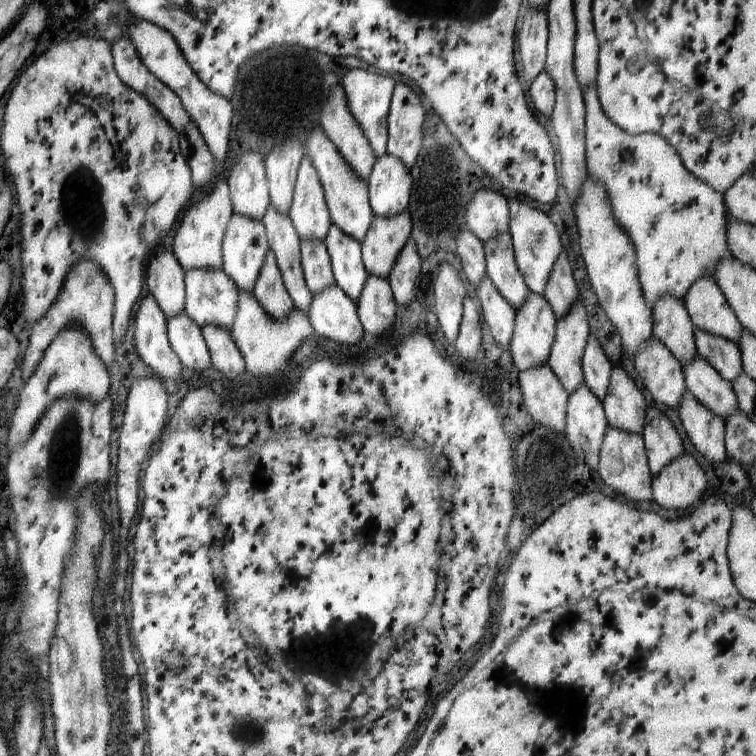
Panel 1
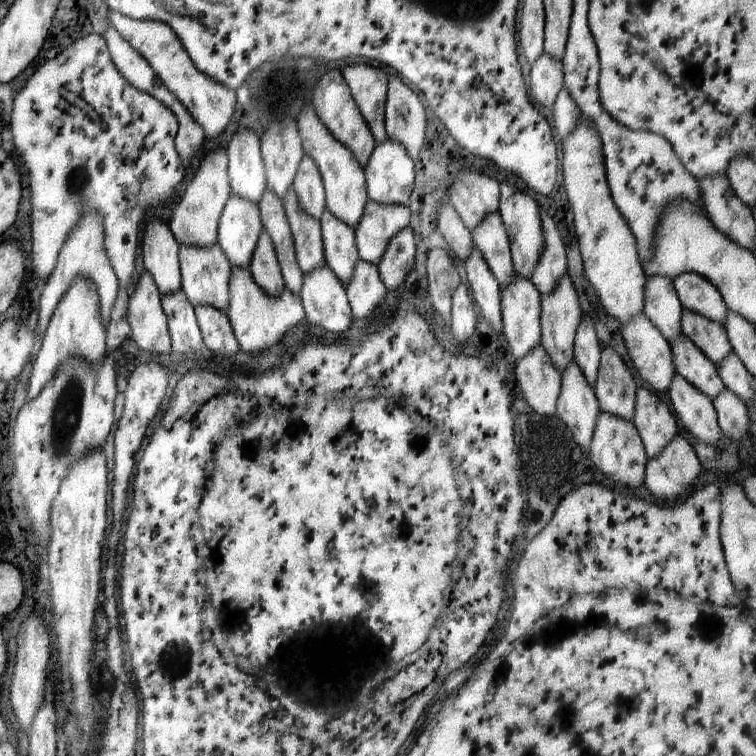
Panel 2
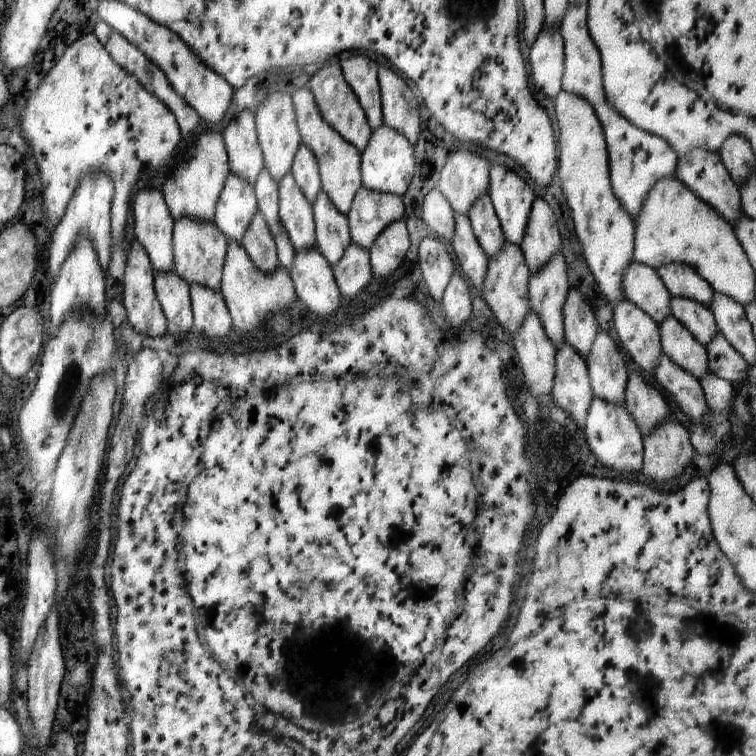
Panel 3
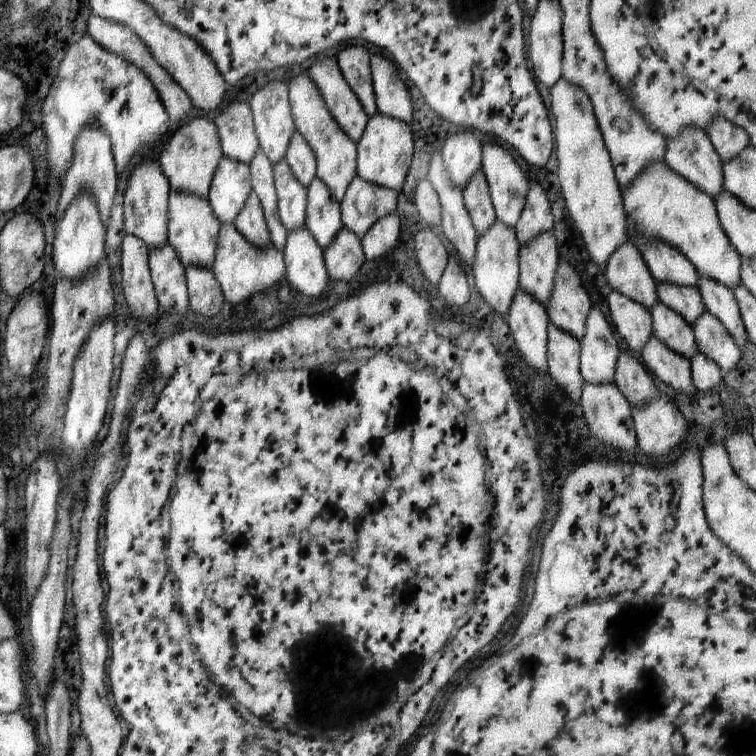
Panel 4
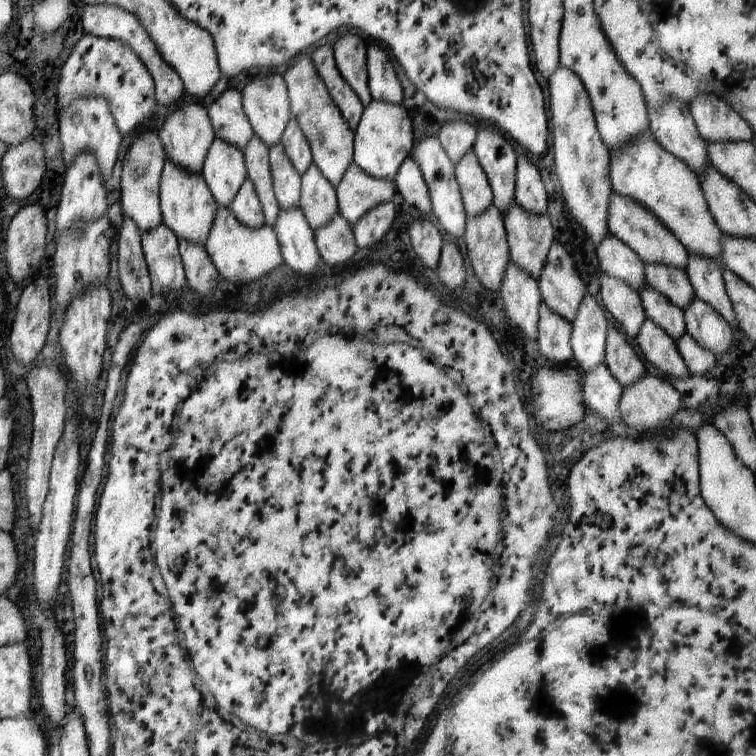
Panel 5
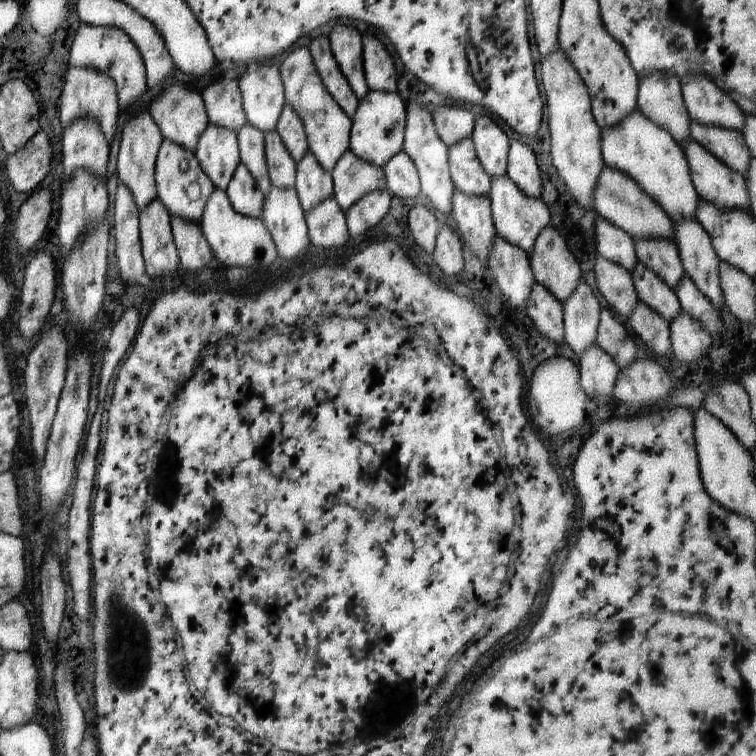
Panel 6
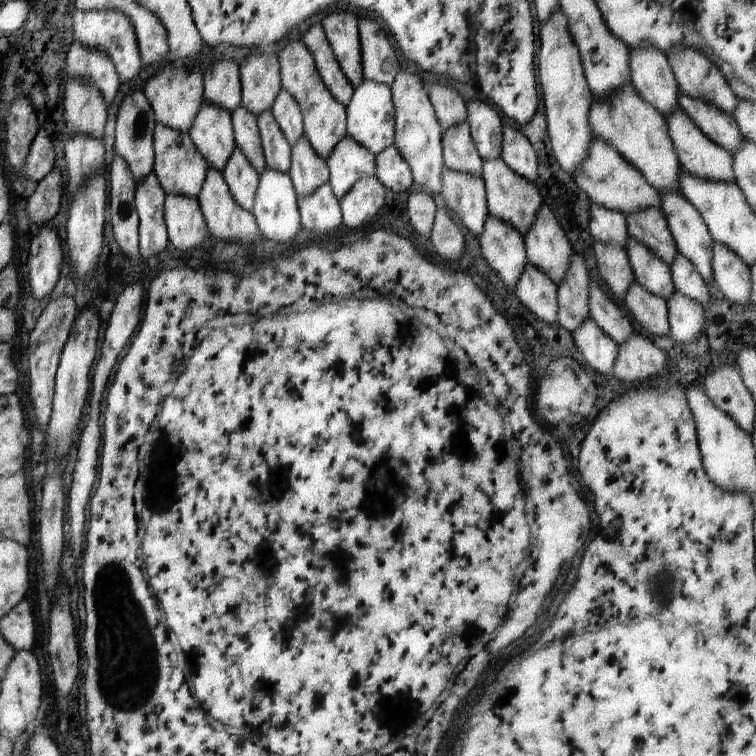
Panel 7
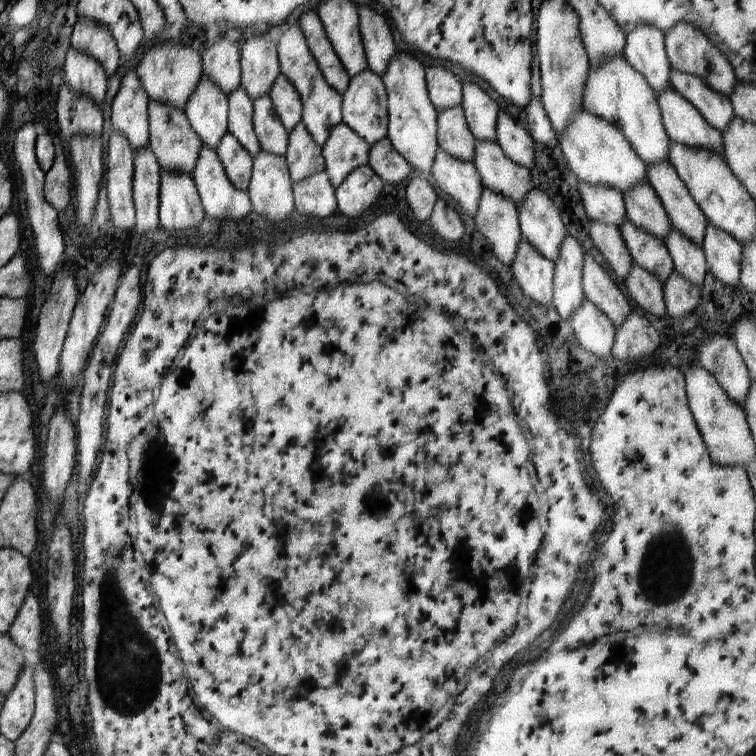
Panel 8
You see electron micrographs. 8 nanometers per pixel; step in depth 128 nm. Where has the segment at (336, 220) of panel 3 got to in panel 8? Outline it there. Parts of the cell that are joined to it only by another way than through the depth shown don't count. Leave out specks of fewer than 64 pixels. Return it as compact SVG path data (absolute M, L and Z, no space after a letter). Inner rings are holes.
M302 120L289 132L285 158L293 183L325 170L323 150L314 142Z

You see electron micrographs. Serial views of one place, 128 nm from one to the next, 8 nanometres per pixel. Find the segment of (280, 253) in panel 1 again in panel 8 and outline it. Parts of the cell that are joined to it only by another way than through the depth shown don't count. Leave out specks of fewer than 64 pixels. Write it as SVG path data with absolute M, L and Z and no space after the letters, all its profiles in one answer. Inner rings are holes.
M242 86L227 95L228 99L228 130L234 138L256 158L261 150L253 123L253 101Z

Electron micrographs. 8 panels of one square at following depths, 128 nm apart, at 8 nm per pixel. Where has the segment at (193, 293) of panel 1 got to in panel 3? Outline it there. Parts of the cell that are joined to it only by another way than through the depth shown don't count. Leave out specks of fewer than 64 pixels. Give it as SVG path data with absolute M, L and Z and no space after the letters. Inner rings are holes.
M188 216L174 221L174 270L189 285L202 284L206 288L219 292L226 248L228 248L228 239L218 230L218 226L214 222L200 222L200 220L194 220Z

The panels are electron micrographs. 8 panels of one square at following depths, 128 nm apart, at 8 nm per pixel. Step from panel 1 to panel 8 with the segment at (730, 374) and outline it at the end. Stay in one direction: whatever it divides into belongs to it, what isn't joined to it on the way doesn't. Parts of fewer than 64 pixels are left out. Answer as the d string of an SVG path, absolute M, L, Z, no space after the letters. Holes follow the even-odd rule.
M649 182L638 184L623 195L626 206L626 216L636 228L658 236L665 241L670 234L671 222L656 191Z

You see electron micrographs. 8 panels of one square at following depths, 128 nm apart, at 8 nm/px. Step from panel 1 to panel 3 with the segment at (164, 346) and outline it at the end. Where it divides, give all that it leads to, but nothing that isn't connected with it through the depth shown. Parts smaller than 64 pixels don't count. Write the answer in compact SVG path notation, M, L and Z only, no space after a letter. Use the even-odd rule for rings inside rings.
M132 242L128 249L124 277L120 279L121 291L119 295L121 295L124 306L127 309L127 317L133 329L136 332L140 332L140 334L158 338L158 336L165 334L168 327L166 326L165 314L160 302L158 302L156 289L154 288L153 266L140 242Z

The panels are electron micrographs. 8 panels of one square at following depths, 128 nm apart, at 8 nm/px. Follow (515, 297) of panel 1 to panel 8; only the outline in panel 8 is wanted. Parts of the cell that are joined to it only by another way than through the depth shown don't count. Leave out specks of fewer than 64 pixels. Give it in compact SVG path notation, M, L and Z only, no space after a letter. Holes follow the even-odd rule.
M461 105L437 111L437 139L439 148L448 156L464 162L473 162L476 141L468 128Z

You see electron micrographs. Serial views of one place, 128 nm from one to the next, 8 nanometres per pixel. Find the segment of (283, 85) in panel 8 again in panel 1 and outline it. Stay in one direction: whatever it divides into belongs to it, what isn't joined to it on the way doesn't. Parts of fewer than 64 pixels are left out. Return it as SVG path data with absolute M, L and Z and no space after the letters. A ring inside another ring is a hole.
M303 157L299 165L287 216L302 241L324 240L333 224L322 183L310 158Z

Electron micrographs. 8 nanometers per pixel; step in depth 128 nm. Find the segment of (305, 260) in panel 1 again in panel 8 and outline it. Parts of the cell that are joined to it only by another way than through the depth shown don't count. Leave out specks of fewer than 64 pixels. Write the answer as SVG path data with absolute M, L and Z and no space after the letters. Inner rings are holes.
M268 95L253 101L253 123L261 150L276 156L285 156L289 133L280 122Z

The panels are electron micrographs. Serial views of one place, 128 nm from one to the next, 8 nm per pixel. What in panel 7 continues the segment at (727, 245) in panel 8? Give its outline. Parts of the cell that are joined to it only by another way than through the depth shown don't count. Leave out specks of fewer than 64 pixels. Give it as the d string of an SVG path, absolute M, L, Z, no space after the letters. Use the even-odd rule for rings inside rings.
M712 242L712 272L714 283L728 301L748 304L750 301L750 269L730 248Z

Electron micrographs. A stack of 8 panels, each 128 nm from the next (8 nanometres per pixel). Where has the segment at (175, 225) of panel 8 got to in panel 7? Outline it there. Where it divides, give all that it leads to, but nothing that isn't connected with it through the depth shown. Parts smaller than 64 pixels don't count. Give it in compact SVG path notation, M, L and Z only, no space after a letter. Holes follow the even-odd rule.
M176 192L165 194L164 218L169 241L176 250L190 252L206 240L207 224L196 198Z

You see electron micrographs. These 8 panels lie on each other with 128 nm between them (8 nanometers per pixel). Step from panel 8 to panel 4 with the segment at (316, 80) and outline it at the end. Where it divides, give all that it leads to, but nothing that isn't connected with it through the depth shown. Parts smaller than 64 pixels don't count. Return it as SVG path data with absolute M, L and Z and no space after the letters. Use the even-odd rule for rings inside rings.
M304 70L304 74L300 73L298 78L294 78L290 82L288 94L295 127L314 151L317 177L328 186L332 196L340 203L346 194L348 184L354 180L354 176L357 174L357 143L332 118L324 100L322 100L322 94L316 88L316 84L310 78L307 70Z

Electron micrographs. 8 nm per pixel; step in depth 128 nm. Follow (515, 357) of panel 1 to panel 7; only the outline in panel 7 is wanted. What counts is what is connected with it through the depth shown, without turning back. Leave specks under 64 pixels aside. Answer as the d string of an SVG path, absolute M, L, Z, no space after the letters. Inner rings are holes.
M444 168L440 192L448 208L456 212L470 234L479 239L489 214L482 178Z

